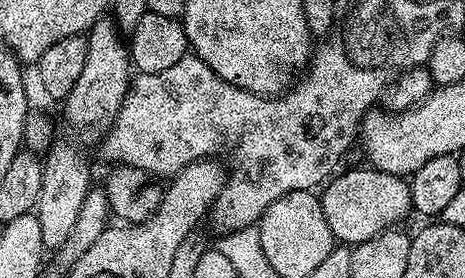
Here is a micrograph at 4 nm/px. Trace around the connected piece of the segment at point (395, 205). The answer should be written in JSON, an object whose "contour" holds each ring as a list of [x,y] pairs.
{"contour":[[[343,169],[341,173],[325,183],[320,194],[324,220],[328,220],[328,228],[332,236],[339,243],[350,248],[357,246],[359,242],[377,238],[385,230],[397,227],[398,221],[406,213],[409,215],[412,210],[410,183],[405,177],[386,174],[383,170],[365,169],[346,171]]]}

